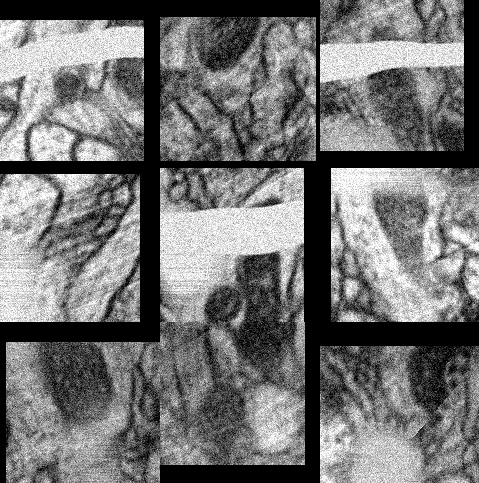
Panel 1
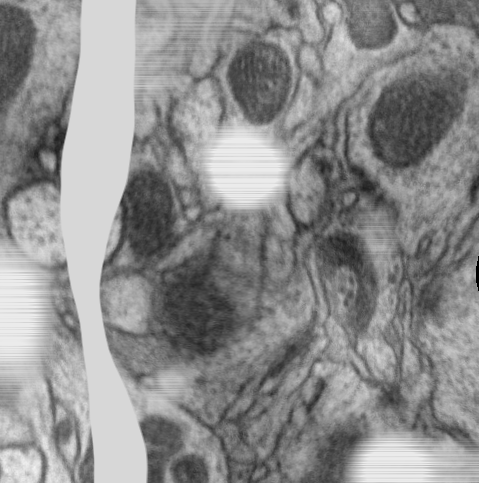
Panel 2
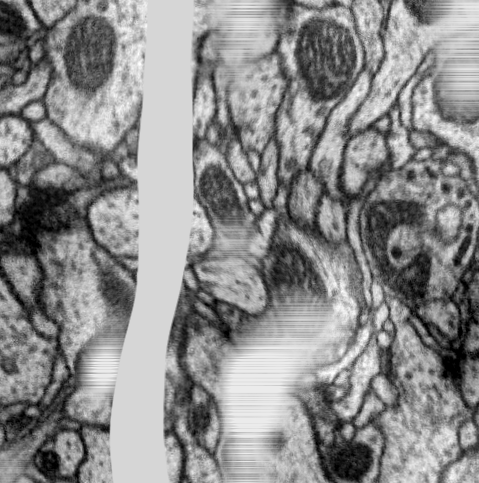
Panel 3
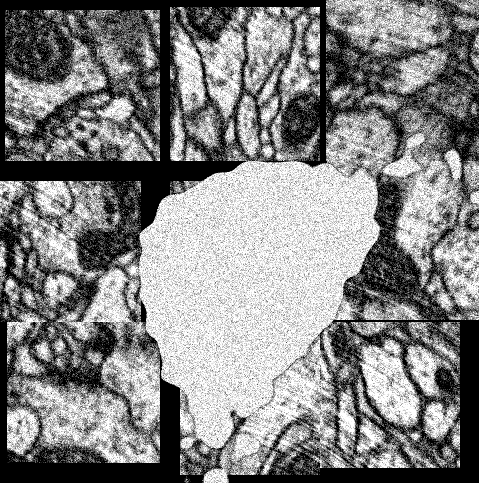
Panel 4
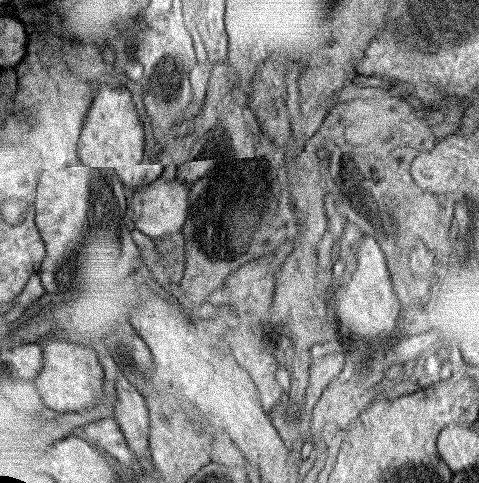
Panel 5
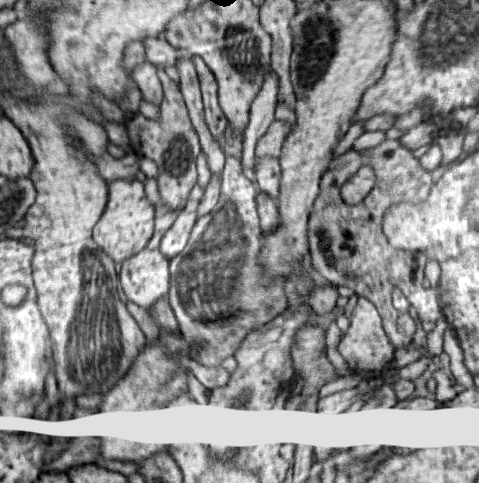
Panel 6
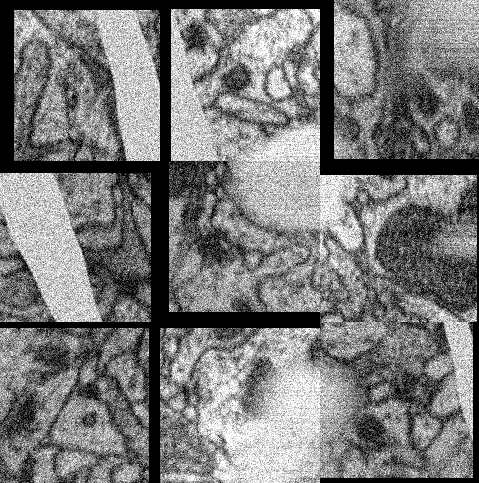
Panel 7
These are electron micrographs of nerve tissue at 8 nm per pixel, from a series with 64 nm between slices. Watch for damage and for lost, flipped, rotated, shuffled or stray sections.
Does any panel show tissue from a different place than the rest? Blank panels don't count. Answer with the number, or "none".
7

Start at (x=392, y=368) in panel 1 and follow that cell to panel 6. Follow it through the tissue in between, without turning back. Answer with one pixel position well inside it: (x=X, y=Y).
(x=349, y=247)

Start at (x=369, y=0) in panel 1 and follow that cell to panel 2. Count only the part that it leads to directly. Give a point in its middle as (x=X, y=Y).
(x=356, y=429)

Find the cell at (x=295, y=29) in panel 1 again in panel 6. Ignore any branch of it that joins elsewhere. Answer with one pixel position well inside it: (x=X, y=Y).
(x=161, y=52)

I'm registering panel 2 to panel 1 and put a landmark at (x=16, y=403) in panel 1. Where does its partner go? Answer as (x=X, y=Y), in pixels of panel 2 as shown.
(x=467, y=157)

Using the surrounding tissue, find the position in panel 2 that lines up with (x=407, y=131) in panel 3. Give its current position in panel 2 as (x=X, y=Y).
(x=339, y=163)

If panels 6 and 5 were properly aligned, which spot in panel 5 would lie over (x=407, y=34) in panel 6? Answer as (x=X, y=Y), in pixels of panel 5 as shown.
(x=408, y=0)

